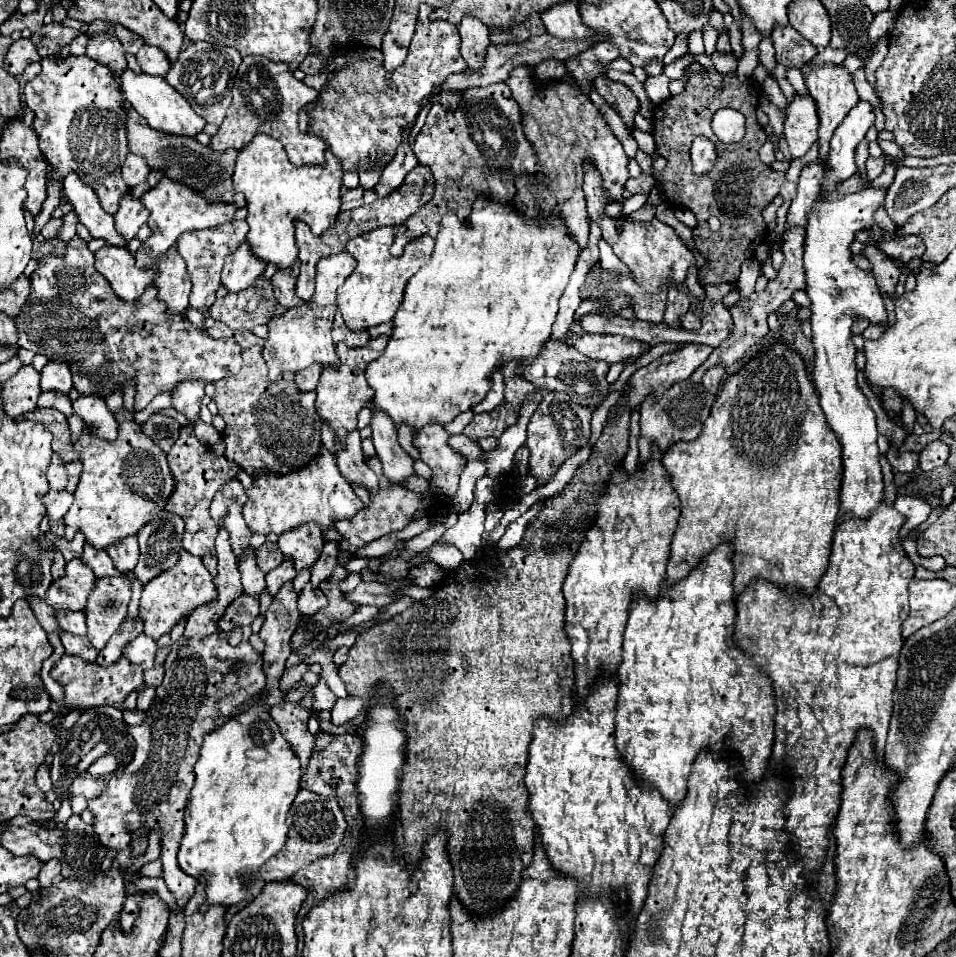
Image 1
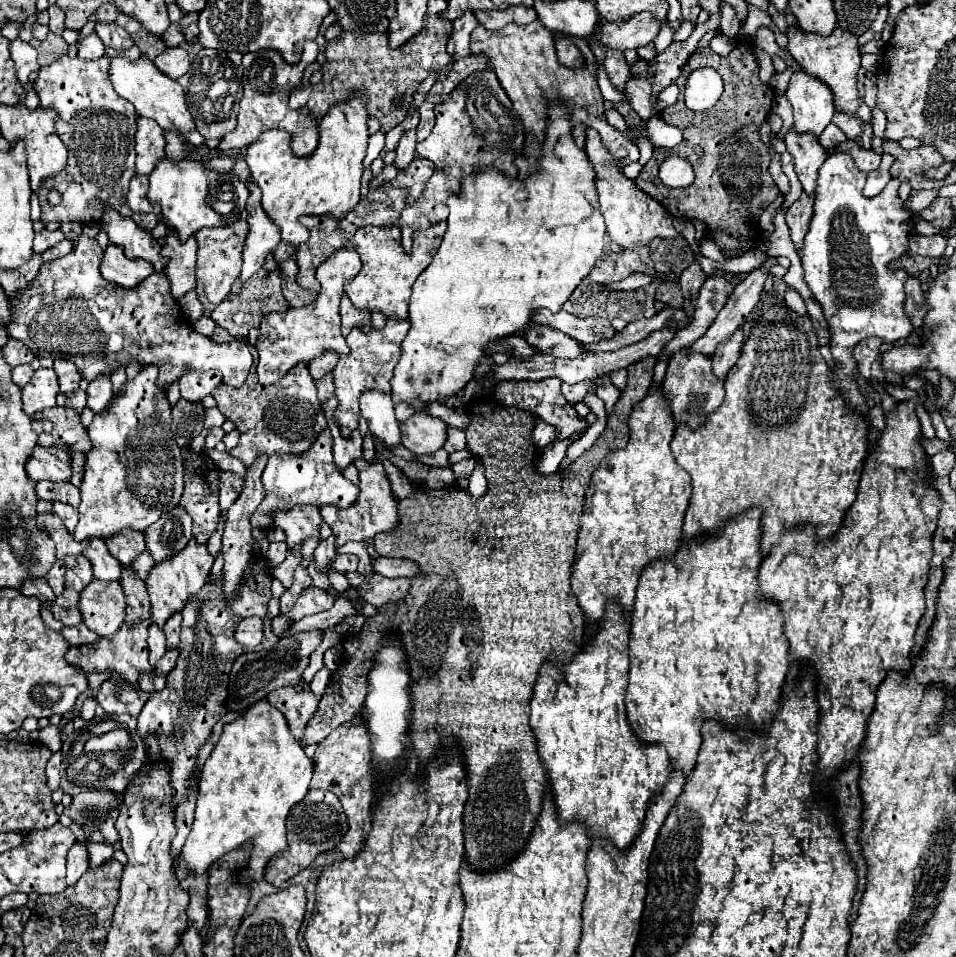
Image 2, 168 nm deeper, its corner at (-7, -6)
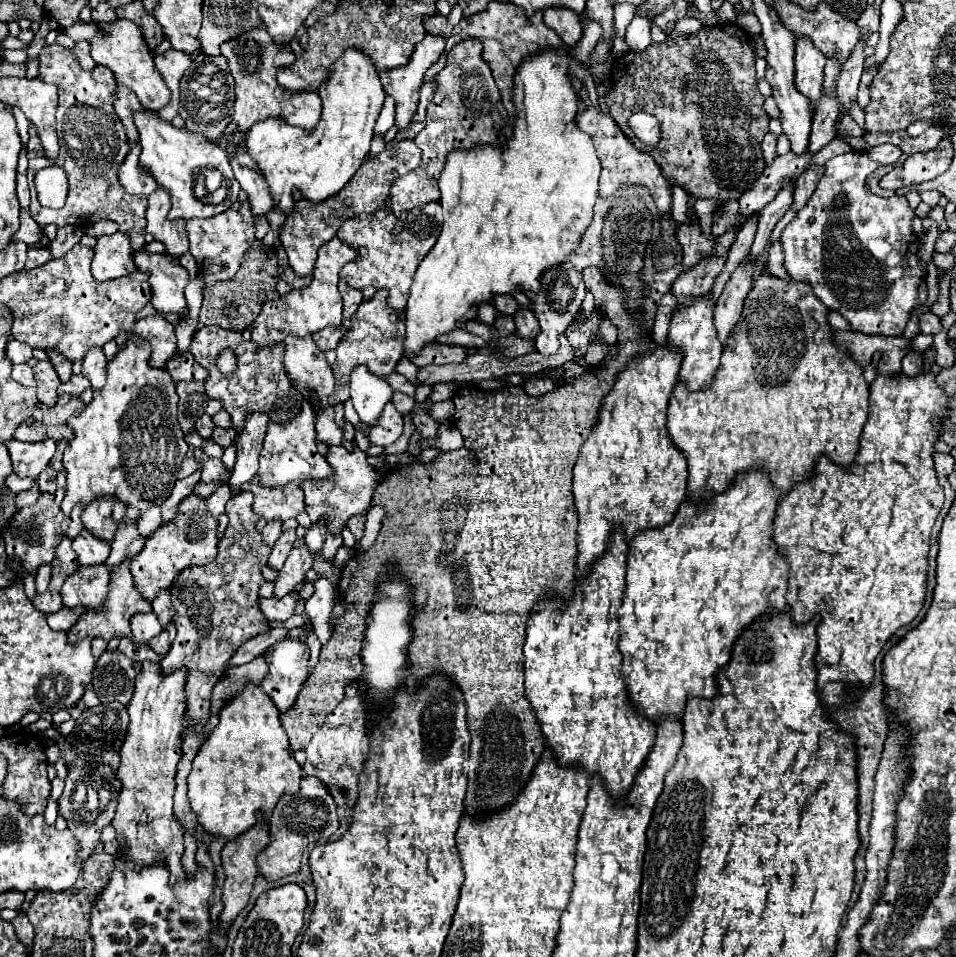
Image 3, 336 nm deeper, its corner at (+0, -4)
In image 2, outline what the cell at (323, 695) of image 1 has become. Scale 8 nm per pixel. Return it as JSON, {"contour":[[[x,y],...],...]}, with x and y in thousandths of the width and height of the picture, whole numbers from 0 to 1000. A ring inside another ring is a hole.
{"contour":[[[339,696],[337,700],[333,700],[333,702],[328,704],[328,708],[326,708],[326,713],[324,713],[324,721],[326,721],[333,729],[337,729],[337,725],[339,725],[341,719],[343,719],[343,713],[345,713],[345,700]]]}

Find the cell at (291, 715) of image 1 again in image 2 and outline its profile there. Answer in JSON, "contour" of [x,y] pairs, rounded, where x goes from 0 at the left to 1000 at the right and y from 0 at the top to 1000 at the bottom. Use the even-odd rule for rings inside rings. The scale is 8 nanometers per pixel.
{"contour":[[[299,717],[282,723],[280,734],[299,748],[303,765],[310,769],[310,773],[314,773],[320,754],[333,740],[333,729],[326,725],[326,721],[310,717]]]}

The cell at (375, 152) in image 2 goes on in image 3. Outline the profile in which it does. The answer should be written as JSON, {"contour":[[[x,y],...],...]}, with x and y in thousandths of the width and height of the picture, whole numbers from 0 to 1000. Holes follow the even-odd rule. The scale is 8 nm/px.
{"contour":[[[405,100],[405,102],[403,102],[403,109],[401,109],[401,113],[399,113],[399,119],[396,119],[394,127],[392,127],[390,140],[392,140],[392,142],[401,142],[411,130],[413,130],[413,109],[411,109],[411,102]]]}

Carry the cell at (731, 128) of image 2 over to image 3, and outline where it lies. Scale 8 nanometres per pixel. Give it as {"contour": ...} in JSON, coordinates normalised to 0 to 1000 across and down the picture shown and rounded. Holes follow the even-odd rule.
{"contour":[[[769,25],[735,27],[731,36],[714,40],[698,40],[696,44],[681,46],[673,54],[656,54],[641,67],[641,88],[643,92],[635,98],[633,107],[637,119],[645,132],[658,142],[658,146],[673,157],[673,150],[656,134],[656,125],[662,117],[677,117],[689,125],[691,146],[687,157],[679,161],[694,178],[700,194],[712,194],[725,207],[748,207],[752,211],[773,209],[781,196],[790,192],[794,182],[800,176],[796,161],[796,146],[802,140],[804,121],[798,115],[800,100],[792,94],[790,82],[790,54],[783,48],[783,38]],[[721,82],[731,86],[719,98],[712,96],[712,86]]]}

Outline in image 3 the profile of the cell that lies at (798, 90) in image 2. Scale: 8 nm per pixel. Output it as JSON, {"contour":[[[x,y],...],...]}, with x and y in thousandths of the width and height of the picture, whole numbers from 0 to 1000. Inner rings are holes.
{"contour":[[[838,40],[832,46],[832,92],[848,107],[848,117],[853,117],[855,104],[861,100],[861,71],[865,61],[848,46],[848,42]]]}

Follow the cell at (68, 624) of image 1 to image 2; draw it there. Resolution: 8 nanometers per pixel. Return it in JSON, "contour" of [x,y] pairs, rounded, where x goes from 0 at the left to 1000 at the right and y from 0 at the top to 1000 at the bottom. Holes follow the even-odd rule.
{"contour":[[[54,633],[54,642],[61,650],[65,650],[67,654],[77,654],[86,650],[86,644],[82,642],[82,635],[63,635],[63,633]]]}

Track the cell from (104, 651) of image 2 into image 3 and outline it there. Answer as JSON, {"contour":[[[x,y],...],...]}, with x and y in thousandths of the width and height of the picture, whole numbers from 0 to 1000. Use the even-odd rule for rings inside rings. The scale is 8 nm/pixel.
{"contour":[[[129,587],[127,591],[122,591],[118,598],[116,598],[116,608],[114,608],[114,623],[112,623],[112,629],[110,629],[110,635],[108,637],[91,637],[87,642],[87,646],[83,646],[83,650],[72,658],[72,667],[70,671],[72,673],[81,673],[85,671],[89,665],[93,667],[106,667],[110,671],[116,671],[118,667],[133,667],[133,669],[139,669],[137,667],[137,656],[135,656],[135,650],[141,642],[152,642],[152,639],[158,639],[158,629],[150,627],[147,621],[143,619],[141,610],[139,610],[139,604],[137,604],[137,598],[135,598],[135,587]]]}

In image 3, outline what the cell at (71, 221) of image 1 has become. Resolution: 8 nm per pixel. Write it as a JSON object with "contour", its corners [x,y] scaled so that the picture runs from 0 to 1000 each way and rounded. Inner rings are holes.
{"contour":[[[30,259],[26,280],[39,280],[39,278],[51,274],[51,272],[53,272],[53,263],[51,263],[51,259]]]}

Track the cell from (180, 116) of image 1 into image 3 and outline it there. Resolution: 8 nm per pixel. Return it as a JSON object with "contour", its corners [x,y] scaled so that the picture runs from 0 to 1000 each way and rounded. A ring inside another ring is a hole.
{"contour":[[[122,21],[118,27],[106,25],[106,29],[110,33],[110,40],[95,42],[97,63],[101,67],[112,69],[118,75],[120,86],[124,90],[133,90],[137,96],[141,96],[141,100],[154,115],[166,117],[168,113],[173,113],[179,107],[179,94],[175,92],[175,88],[171,86],[171,79],[164,75],[164,71],[160,67],[160,56],[150,42],[147,29],[135,21]]]}

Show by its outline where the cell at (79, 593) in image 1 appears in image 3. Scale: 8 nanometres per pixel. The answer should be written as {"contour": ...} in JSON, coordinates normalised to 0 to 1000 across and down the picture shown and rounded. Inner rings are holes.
{"contour":[[[66,562],[66,566],[60,571],[60,581],[58,581],[53,594],[55,594],[55,604],[53,604],[51,617],[62,619],[66,608],[70,606],[70,602],[74,602],[74,598],[78,598],[83,594],[72,562]]]}

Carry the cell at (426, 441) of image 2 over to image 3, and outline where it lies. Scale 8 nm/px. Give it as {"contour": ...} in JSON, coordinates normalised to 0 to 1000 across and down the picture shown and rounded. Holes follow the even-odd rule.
{"contour":[[[407,420],[399,433],[399,439],[388,445],[386,451],[386,462],[396,464],[396,466],[407,466],[411,464],[417,456],[422,454],[422,433],[413,428],[413,424]]]}

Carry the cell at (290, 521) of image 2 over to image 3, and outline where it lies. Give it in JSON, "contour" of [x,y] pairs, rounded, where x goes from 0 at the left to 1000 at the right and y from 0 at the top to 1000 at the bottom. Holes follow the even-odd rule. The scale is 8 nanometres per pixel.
{"contour":[[[267,499],[258,508],[254,508],[254,512],[267,516],[265,533],[271,541],[275,541],[279,545],[302,543],[319,533],[319,518],[317,518],[317,512],[311,508],[275,510],[275,508],[271,508],[271,504]]]}

